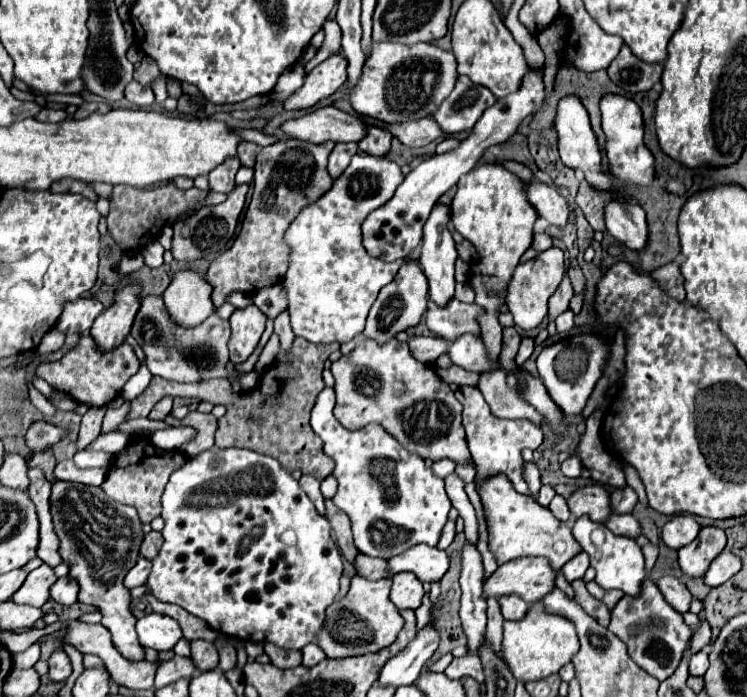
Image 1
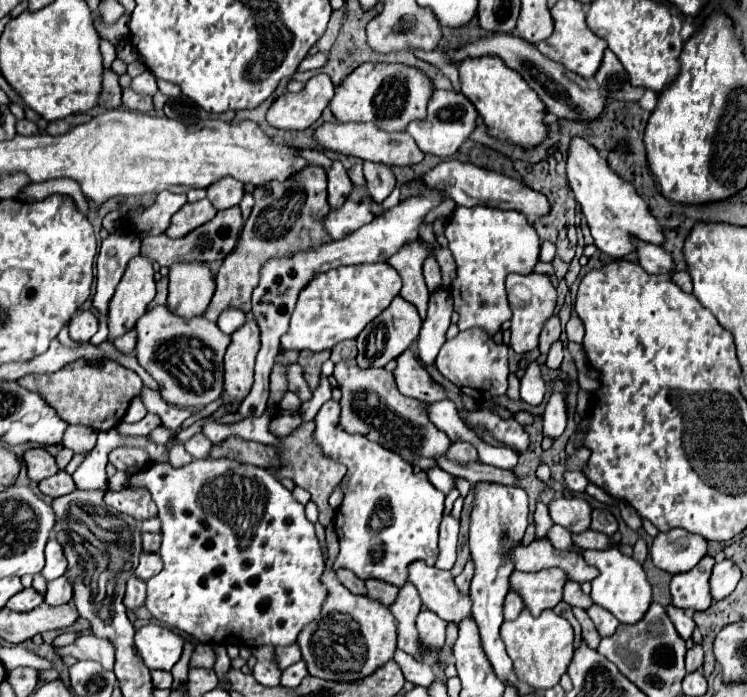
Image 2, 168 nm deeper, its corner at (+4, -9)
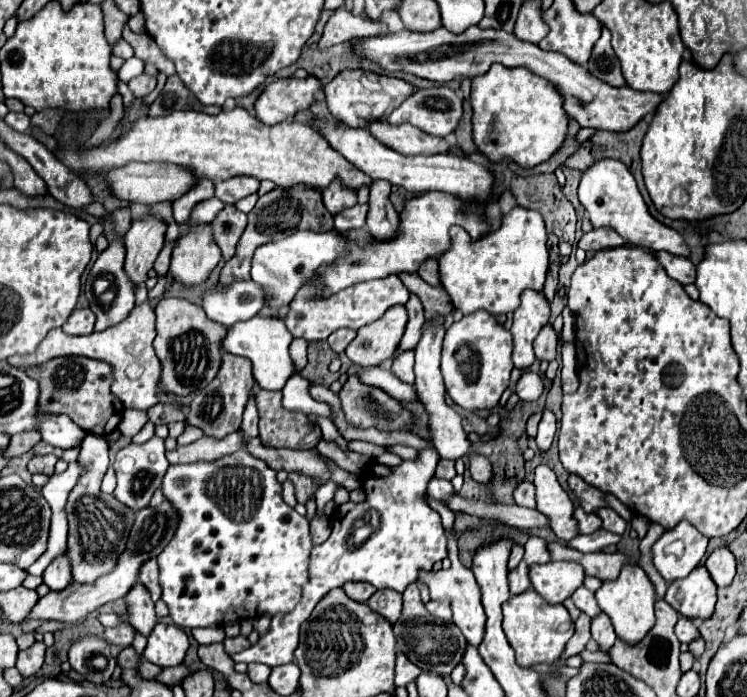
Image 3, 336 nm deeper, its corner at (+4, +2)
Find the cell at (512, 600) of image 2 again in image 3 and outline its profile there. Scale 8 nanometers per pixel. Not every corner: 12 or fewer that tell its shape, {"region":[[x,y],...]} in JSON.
{"region":[[520,565],[508,575],[510,593],[524,593],[532,583],[528,565]]}

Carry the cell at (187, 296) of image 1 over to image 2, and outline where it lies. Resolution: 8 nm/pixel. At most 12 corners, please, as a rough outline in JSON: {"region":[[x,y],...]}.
{"region":[[204,264],[170,266],[168,310],[204,316],[214,274]]}

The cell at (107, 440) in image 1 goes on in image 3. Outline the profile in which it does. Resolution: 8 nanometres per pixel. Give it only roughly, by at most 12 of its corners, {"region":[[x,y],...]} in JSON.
{"region":[[164,439],[130,443],[114,461],[114,497],[140,511],[168,469]]}

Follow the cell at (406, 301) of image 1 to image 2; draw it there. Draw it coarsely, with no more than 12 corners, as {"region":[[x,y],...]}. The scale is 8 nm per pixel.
{"region":[[396,296],[358,334],[358,366],[386,366],[418,338],[422,318]]}

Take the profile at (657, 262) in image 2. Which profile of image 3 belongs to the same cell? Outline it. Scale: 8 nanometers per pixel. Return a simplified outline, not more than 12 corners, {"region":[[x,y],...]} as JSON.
{"region":[[658,253],[660,265],[678,283],[696,281],[690,259]]}

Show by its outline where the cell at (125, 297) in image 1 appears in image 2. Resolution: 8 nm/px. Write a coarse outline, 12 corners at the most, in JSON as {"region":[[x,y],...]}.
{"region":[[146,256],[130,260],[108,308],[108,342],[130,332],[156,294]]}

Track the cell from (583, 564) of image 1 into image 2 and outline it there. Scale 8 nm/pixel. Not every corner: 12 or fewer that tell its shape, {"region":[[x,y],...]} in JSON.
{"region":[[574,580],[564,584],[564,600],[570,606],[590,608],[592,600]]}

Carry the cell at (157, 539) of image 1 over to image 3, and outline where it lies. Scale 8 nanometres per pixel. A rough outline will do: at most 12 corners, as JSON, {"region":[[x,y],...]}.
{"region":[[146,561],[140,569],[140,583],[158,601],[162,587],[158,563]]}

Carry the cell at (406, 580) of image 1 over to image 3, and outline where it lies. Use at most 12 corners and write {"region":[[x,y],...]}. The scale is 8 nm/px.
{"region":[[418,583],[402,593],[398,651],[422,671],[450,675],[468,643],[428,615]]}

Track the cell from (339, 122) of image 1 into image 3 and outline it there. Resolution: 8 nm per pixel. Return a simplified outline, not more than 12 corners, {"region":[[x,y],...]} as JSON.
{"region":[[368,125],[370,133],[402,155],[450,153],[452,137],[434,137],[412,125]]}

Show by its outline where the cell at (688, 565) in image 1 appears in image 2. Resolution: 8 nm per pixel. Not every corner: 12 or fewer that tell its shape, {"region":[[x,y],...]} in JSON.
{"region":[[704,556],[670,582],[672,604],[706,610],[708,578],[716,560]]}

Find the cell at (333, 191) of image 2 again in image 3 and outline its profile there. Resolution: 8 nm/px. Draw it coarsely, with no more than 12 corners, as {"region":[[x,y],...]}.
{"region":[[330,185],[322,191],[332,215],[356,205],[356,193]]}

